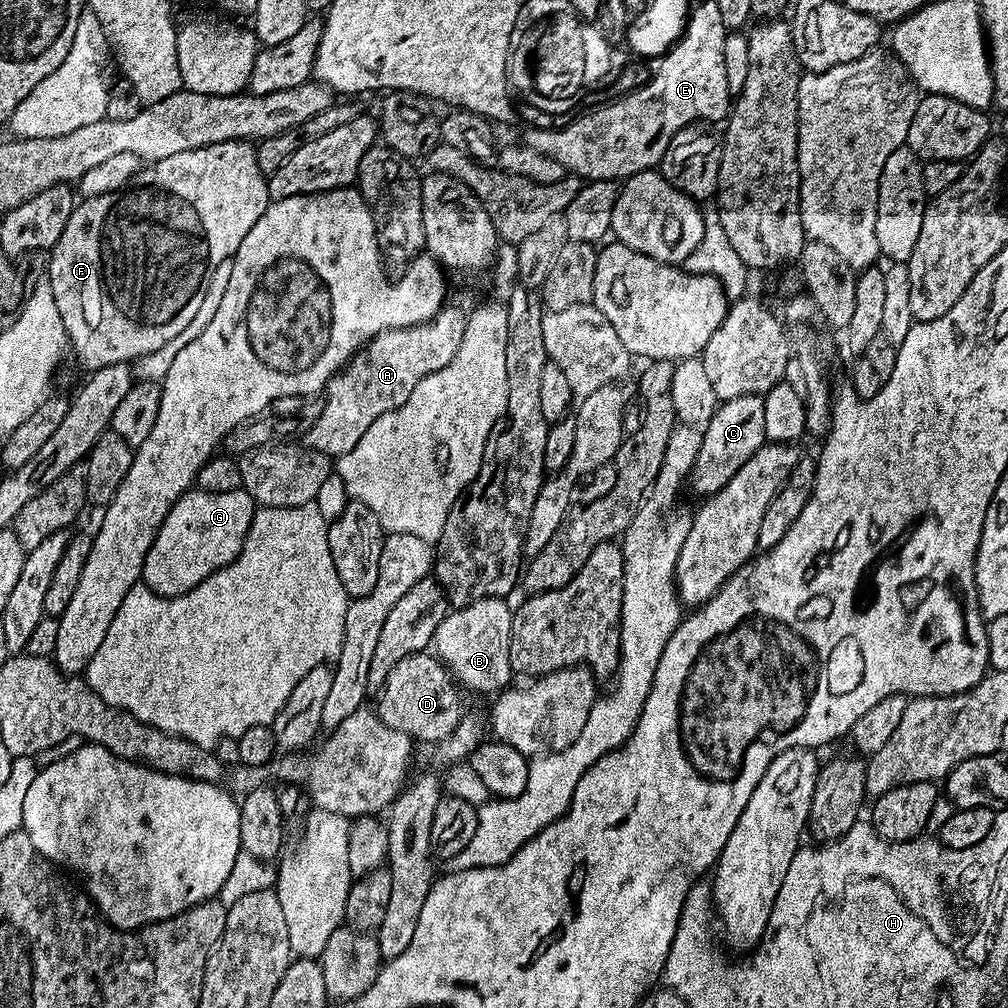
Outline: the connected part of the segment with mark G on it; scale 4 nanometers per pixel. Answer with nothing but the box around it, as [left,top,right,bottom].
[143,487,257,598]

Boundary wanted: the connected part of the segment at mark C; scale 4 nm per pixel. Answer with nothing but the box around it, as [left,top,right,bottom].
[688,395,766,498]

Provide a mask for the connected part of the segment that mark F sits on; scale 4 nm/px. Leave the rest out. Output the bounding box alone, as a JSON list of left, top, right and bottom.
[46,140,269,370]

